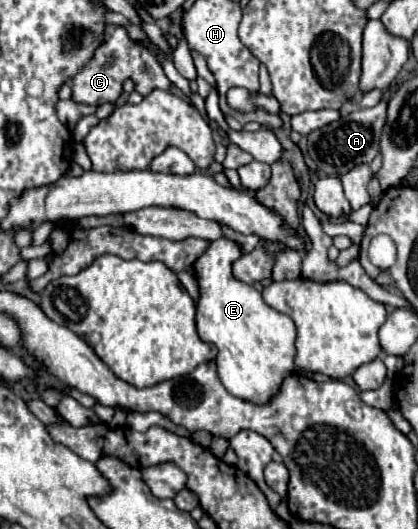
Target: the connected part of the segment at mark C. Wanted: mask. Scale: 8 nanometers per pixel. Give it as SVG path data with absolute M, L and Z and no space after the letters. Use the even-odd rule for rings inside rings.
M115 27L113 33L95 49L95 55L89 63L83 65L83 69L71 79L73 95L71 99L75 103L83 105L103 105L103 103L115 103L123 93L123 83L131 79L135 83L135 91L143 97L149 95L153 89L171 91L173 83L167 79L163 65L157 61L157 55L145 47L133 41L125 27Z

